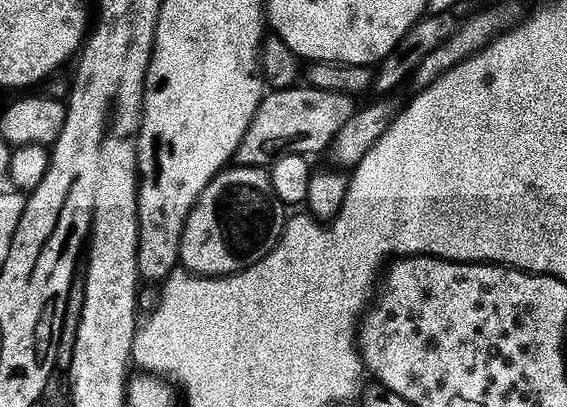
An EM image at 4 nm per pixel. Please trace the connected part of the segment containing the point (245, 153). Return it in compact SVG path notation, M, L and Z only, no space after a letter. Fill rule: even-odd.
M306 84L264 93L245 136L241 138L241 144L235 149L234 165L267 168L281 156L312 156L322 150L324 153L356 111L355 102L356 99L350 94L325 92Z

